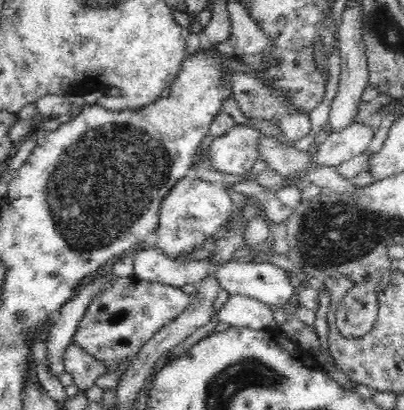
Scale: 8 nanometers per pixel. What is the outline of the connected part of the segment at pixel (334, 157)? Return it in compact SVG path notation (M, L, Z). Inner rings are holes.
M374 121L353 123L341 132L328 133L325 142L312 154L313 163L317 167L331 167L336 170L343 162L367 151L375 134L377 132Z

